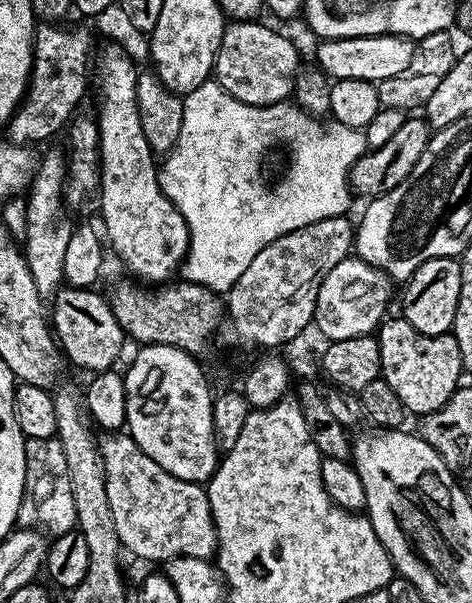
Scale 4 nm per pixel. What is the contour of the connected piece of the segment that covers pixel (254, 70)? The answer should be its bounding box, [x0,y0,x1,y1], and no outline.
[212,20,301,105]

